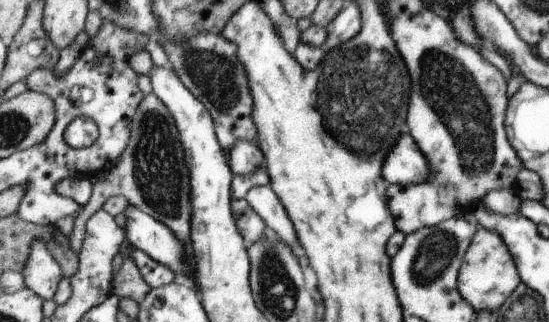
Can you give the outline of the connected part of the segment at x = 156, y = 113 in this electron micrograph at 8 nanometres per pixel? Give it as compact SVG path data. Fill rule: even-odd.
M151 92L145 94L139 106L135 108L131 134L125 144L125 150L115 160L113 168L107 170L101 178L93 182L91 200L79 208L79 212L73 216L73 232L71 232L71 250L75 254L81 252L83 240L85 240L85 222L103 208L103 204L113 198L125 198L129 206L137 206L151 218L165 224L173 236L183 246L183 264L191 272L189 278L195 280L195 256L191 248L191 188L189 188L189 170L187 162L183 158L183 146L179 140L179 132L175 128L171 112L165 108L165 104Z

